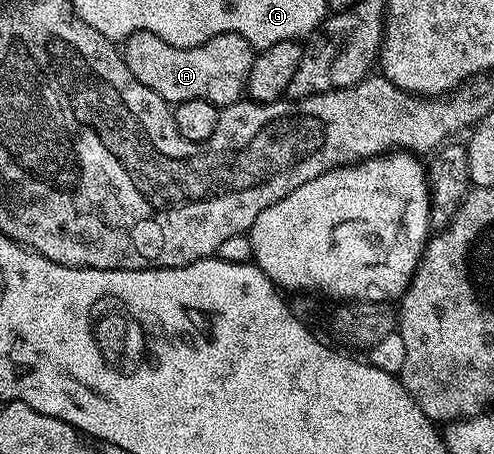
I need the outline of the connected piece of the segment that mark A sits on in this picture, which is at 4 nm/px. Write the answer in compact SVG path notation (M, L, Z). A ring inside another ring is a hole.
M139 31L125 38L123 56L131 75L135 75L135 79L139 79L139 83L143 83L143 87L151 87L151 91L159 94L164 101L176 103L187 99L207 99L207 103L224 107L242 100L249 83L249 72L255 50L249 46L247 39L238 33L215 35L211 39L207 39L207 43L184 49L159 39L159 35L155 35L151 31Z

